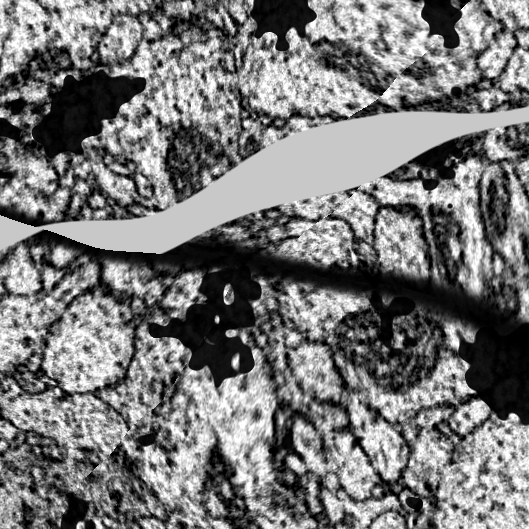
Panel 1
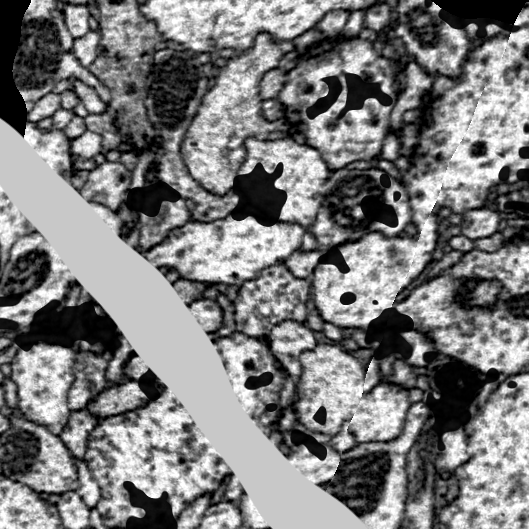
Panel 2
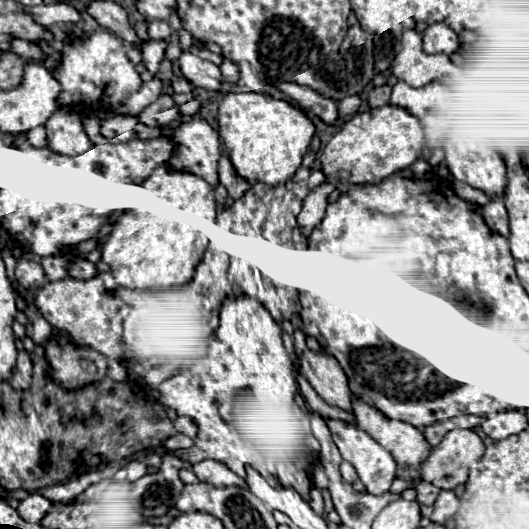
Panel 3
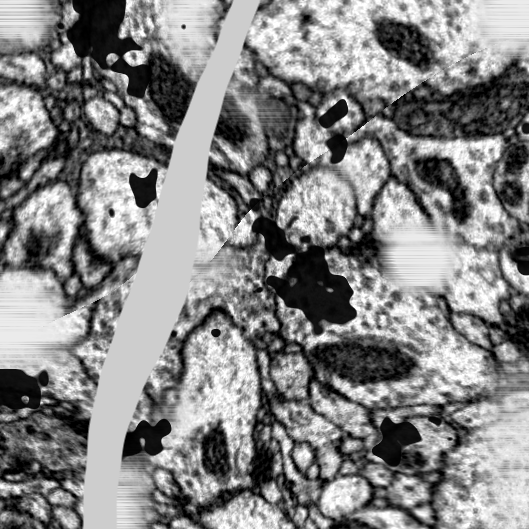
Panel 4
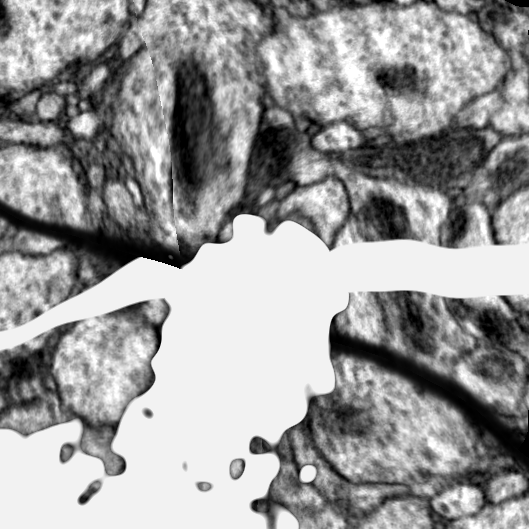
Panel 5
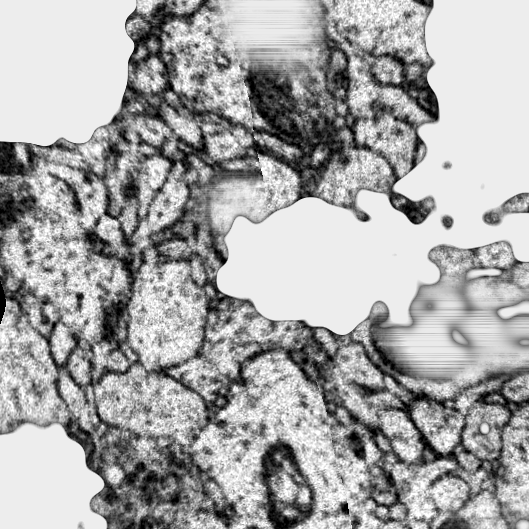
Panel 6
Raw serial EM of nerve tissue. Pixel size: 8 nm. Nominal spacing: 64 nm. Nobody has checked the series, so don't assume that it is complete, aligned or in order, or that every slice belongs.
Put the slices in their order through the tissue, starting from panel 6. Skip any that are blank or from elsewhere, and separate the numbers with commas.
6, 1, 3, 4, 5, 2

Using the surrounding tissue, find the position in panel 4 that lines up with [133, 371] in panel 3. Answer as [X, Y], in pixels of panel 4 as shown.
[58, 405]

